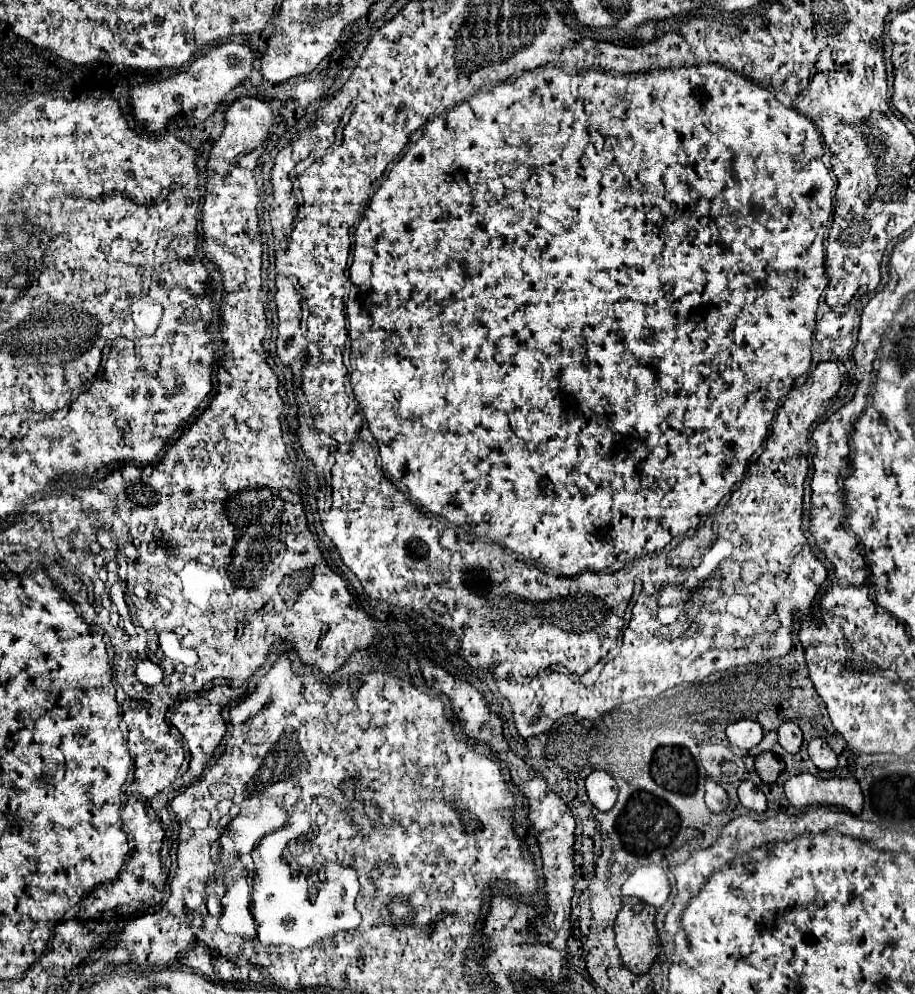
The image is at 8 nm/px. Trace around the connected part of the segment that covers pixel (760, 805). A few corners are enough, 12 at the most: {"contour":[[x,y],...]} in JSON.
{"contour":[[751,781],[739,785],[739,801],[757,813],[767,799]]}

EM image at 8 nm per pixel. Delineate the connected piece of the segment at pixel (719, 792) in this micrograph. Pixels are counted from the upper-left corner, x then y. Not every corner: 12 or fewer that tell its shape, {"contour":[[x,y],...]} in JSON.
{"contour":[[715,781],[705,785],[705,803],[713,813],[725,811],[725,789]]}

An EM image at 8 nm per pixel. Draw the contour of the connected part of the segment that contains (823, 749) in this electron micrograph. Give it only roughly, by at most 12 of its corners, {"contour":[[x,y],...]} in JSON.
{"contour":[[821,737],[807,743],[817,769],[837,767],[835,751]]}

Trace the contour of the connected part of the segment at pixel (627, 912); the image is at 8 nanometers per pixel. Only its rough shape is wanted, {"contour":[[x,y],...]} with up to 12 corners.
{"contour":[[623,903],[615,943],[623,965],[645,975],[659,953],[655,913]]}

